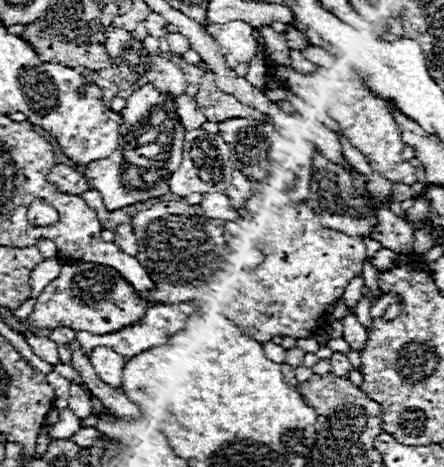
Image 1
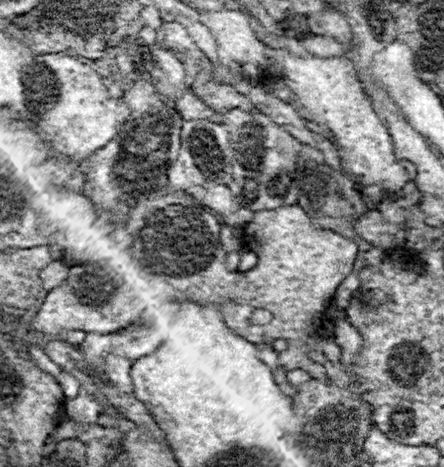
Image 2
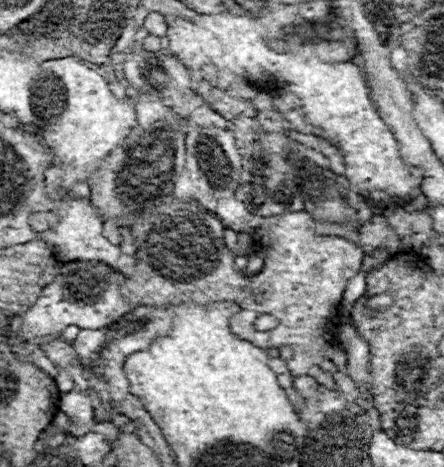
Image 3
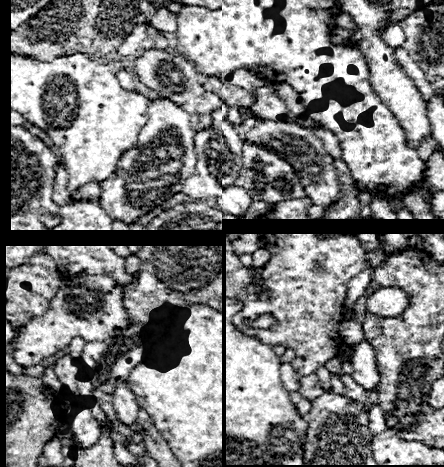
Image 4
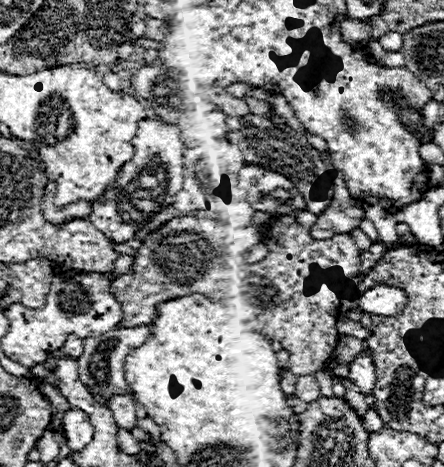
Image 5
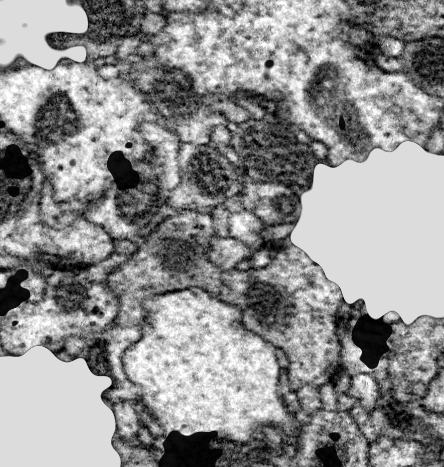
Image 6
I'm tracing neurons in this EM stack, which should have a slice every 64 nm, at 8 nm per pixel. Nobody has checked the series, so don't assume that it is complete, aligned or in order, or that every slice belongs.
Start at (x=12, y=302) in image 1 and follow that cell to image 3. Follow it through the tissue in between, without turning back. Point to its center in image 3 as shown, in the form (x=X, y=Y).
(x=14, y=278)

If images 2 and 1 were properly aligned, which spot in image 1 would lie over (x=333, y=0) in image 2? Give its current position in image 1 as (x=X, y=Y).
(x=336, y=11)

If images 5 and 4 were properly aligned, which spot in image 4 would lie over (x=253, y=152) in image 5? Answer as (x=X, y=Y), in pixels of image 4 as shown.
(x=254, y=143)

